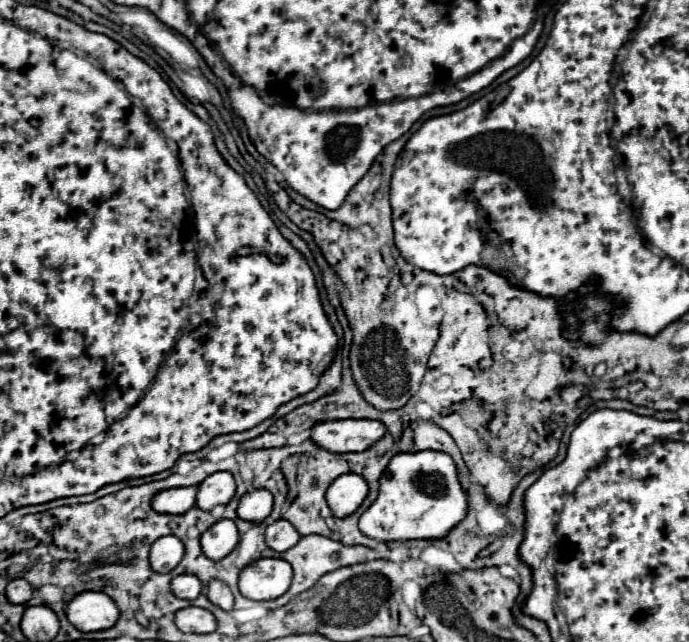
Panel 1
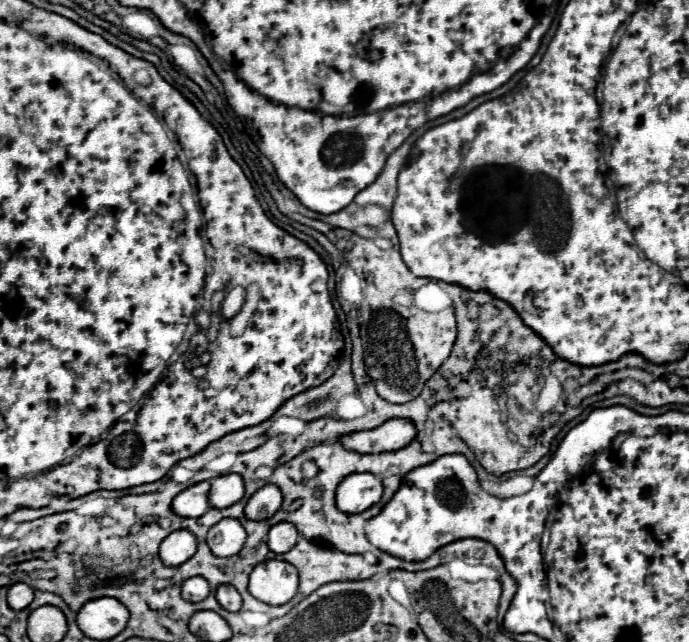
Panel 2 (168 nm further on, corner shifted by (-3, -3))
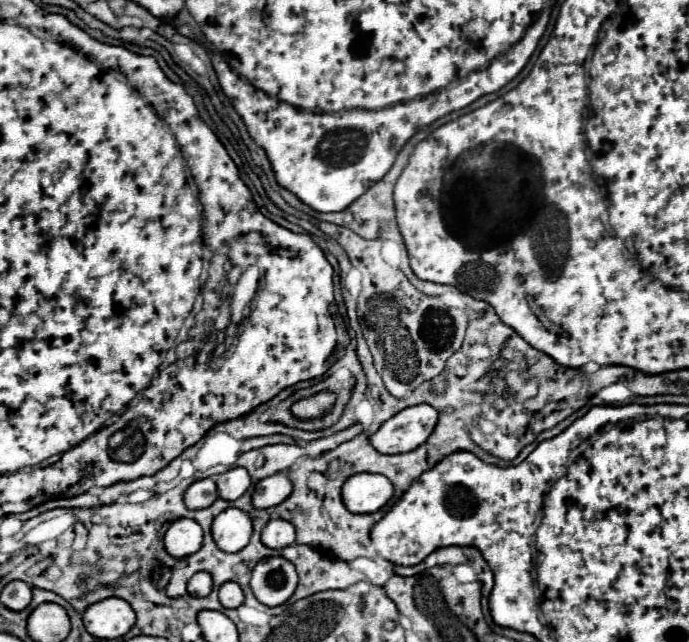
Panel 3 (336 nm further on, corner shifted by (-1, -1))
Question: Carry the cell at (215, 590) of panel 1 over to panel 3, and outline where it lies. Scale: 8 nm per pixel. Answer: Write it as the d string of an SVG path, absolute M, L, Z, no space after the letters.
M226 582L220 586L220 604L224 608L238 608L242 602L244 602L244 594L242 594L242 588L236 584L236 582Z

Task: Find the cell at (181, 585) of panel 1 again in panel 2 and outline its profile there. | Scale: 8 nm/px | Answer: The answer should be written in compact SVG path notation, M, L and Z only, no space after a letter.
M202 576L188 578L182 584L182 598L188 602L202 602L210 594L210 586Z

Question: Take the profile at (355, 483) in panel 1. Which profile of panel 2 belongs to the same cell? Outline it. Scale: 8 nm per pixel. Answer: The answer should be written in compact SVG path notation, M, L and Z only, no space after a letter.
M350 474L336 490L336 506L346 514L358 514L378 504L382 494L384 486L374 474Z

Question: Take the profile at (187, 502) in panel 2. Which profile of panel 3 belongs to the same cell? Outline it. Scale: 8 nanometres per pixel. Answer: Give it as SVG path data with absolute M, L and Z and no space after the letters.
M212 478L198 480L192 486L188 486L188 490L184 492L184 504L188 510L208 508L216 498L218 498L218 490Z

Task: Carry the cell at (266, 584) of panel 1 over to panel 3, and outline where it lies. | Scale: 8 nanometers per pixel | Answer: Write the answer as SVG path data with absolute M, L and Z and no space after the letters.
M272 556L252 570L252 592L254 596L266 606L280 606L284 604L296 590L298 574L292 562L282 556Z

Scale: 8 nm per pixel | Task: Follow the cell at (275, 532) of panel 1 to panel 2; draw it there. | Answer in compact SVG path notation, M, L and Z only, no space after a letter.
M278 522L270 528L270 534L268 534L268 546L272 552L276 554L284 554L288 552L294 544L298 542L298 532L296 532L296 526L290 524L290 522Z

